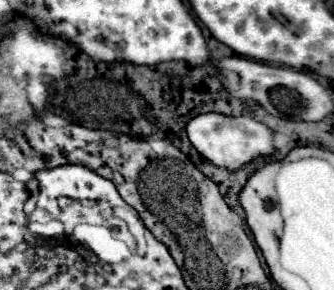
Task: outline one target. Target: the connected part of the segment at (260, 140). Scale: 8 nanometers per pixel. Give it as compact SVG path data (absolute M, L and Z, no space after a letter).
M215 112L200 114L189 121L187 125L187 135L193 147L209 159L217 167L225 167L231 171L241 169L243 165L259 159L259 157L269 157L275 153L273 147L273 131L265 127L263 123L257 123L251 117L232 117Z

